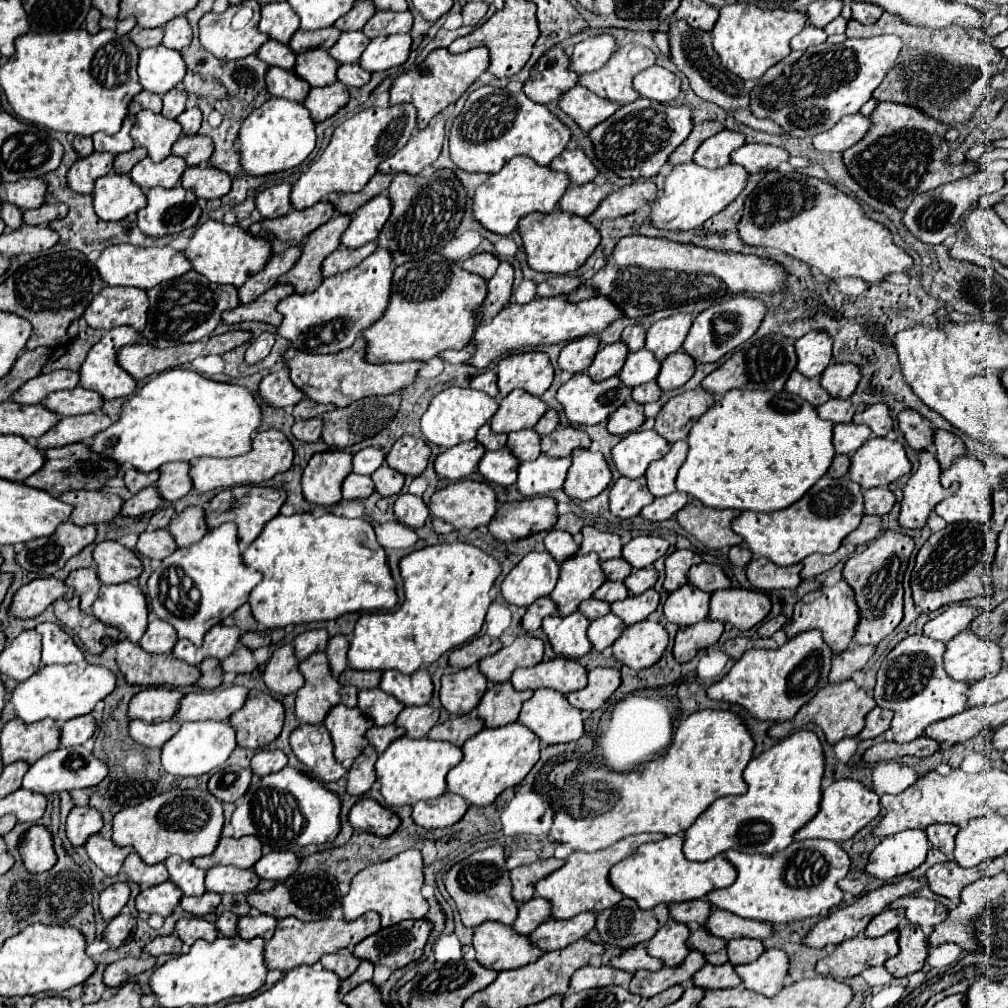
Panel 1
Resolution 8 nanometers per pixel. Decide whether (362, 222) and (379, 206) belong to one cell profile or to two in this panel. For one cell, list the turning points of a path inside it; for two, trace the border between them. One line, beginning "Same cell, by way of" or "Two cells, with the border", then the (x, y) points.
Same cell, by way of (363, 219)

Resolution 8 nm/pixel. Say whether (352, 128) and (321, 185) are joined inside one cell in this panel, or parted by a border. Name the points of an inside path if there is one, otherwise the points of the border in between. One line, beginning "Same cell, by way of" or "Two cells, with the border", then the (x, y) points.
Same cell, by way of (339, 163), (332, 181)

